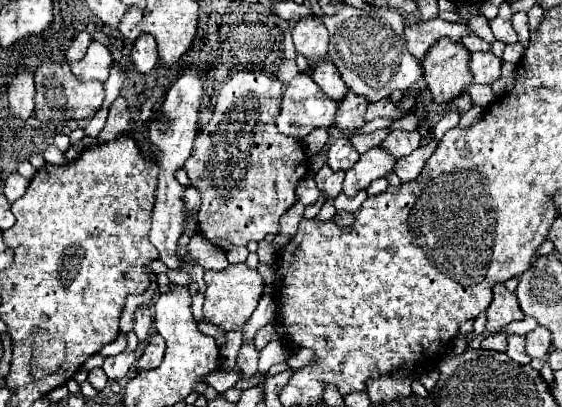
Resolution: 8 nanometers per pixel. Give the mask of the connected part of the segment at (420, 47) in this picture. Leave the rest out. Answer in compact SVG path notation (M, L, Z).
M433 18L429 22L415 22L415 24L405 24L405 40L407 40L407 50L415 60L423 60L427 50L433 46L435 40L441 36L447 36L455 42L463 38L463 34L471 32L467 24L451 24L441 18Z

